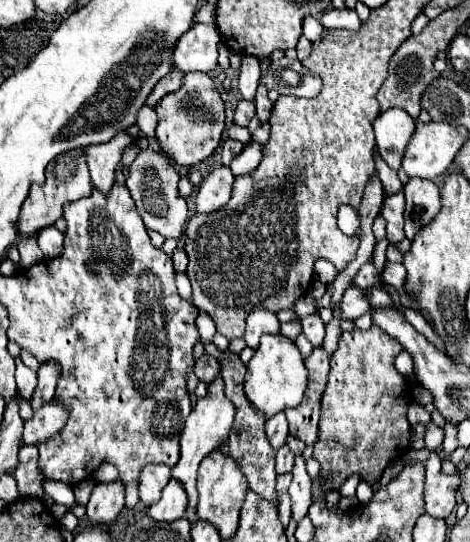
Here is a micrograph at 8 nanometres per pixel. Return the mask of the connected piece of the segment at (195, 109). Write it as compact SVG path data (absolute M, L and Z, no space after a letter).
M186 73L186 79L176 93L168 93L158 105L156 139L176 165L196 165L212 155L224 131L224 101L208 73Z

